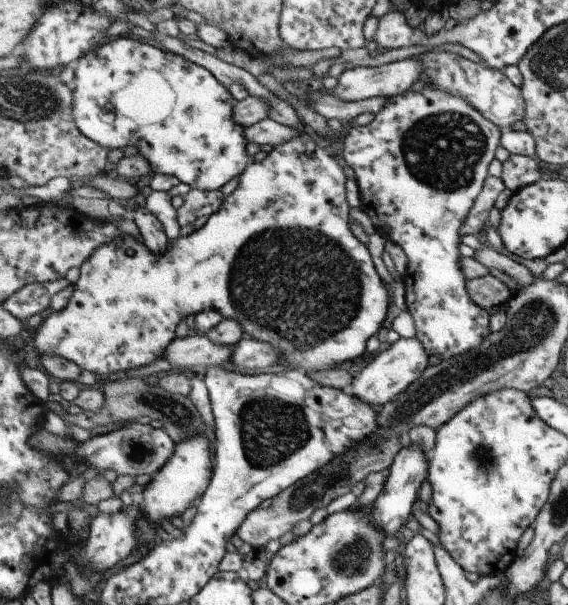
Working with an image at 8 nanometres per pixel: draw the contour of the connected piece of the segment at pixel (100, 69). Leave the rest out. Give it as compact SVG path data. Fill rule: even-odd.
M119 37L104 41L74 66L76 94L74 115L77 127L89 139L110 149L132 146L152 162L153 173L178 177L191 189L219 190L251 163L246 128L237 125L237 101L228 86L223 85L205 66L197 65L181 55L162 51L153 45Z

